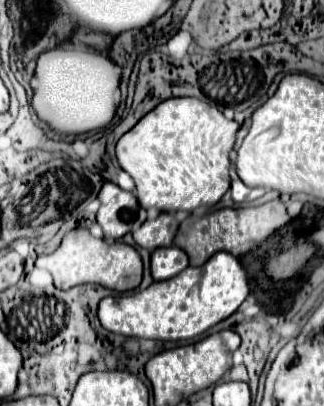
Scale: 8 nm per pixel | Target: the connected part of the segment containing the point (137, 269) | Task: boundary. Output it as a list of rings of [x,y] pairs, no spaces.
[[[87,228],[71,230],[63,238],[61,246],[49,256],[39,256],[35,266],[43,268],[43,270],[49,270],[51,276],[53,276],[53,282],[59,290],[67,290],[71,286],[93,282],[93,284],[105,286],[109,290],[127,292],[127,290],[133,290],[141,284],[141,274],[143,274],[141,256],[135,252],[133,246],[119,244],[119,242],[107,244],[105,240],[93,238]]]

